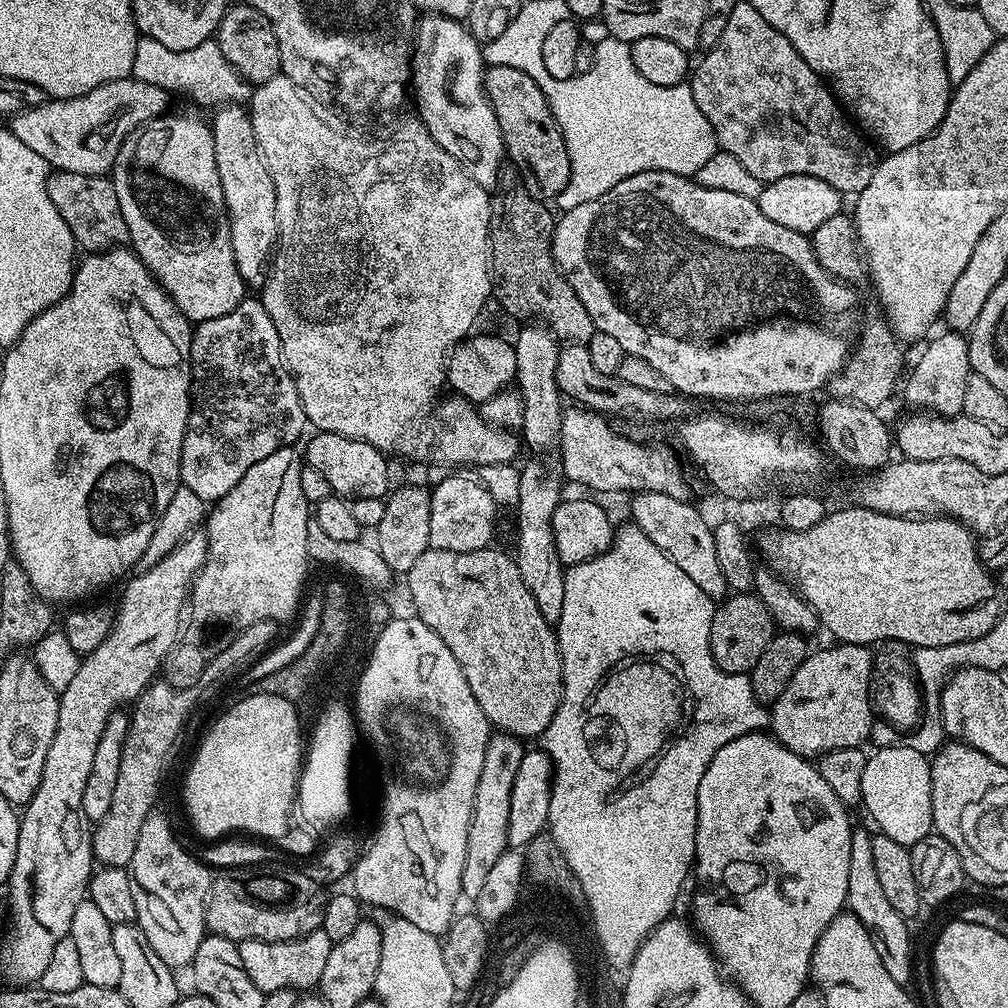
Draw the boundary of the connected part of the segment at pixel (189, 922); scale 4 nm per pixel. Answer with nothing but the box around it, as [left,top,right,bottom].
[130,810,213,969]

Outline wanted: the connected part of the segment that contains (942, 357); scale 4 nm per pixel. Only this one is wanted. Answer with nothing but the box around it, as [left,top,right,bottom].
[903,330,972,416]

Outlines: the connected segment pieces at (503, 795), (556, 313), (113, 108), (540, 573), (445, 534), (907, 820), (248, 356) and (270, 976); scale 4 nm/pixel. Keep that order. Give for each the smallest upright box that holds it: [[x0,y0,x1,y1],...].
[[461,731,526,902],[488,175,597,344],[10,78,169,176],[514,455,566,625],[429,476,496,553],[861,742,933,848],[180,298,305,502],[239,930,333,994]]

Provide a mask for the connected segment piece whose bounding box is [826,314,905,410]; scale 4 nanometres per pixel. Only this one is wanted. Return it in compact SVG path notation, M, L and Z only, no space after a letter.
M876 314L868 320L868 329L859 333L858 339L855 341L854 347L849 355L844 367L828 381L826 385L826 392L829 397L838 400L853 400L855 404L861 404L867 408L874 408L877 410L883 409L883 404L887 402L892 396L892 391L897 391L898 385L902 380L902 373L904 368L904 348L899 336L893 332L892 327L888 321L884 319L883 315Z

